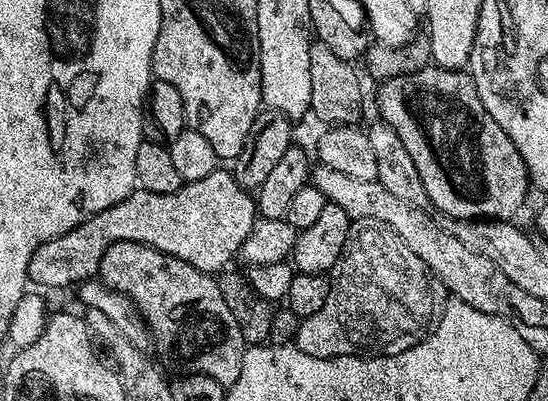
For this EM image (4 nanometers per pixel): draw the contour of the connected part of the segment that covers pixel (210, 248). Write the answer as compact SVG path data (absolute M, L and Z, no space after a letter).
M220 167L205 179L188 181L169 195L136 188L121 203L105 207L73 231L41 243L29 259L27 279L40 290L67 289L90 281L98 274L105 251L113 243L132 241L153 247L165 255L173 255L203 273L212 275L226 270L234 257L240 256L245 239L257 220L257 201L235 181L234 172Z

